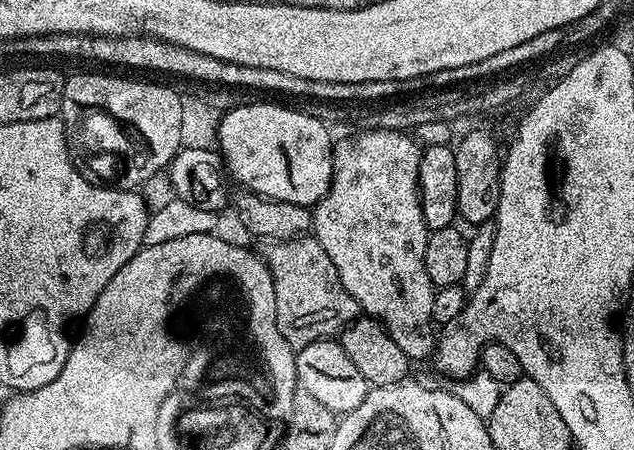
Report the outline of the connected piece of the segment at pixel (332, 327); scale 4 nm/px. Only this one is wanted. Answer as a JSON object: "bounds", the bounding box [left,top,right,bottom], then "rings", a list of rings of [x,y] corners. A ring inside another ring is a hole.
{"bounds":[264,235,359,350],"rings":[[[303,235],[290,240],[275,240],[267,244],[264,260],[276,287],[276,327],[295,350],[308,343],[333,338],[359,316],[356,299],[344,291],[340,275],[328,259],[328,251],[320,247],[313,235]]]}

